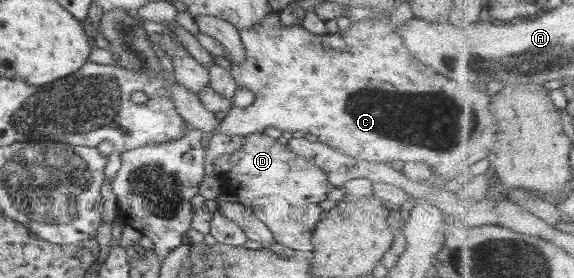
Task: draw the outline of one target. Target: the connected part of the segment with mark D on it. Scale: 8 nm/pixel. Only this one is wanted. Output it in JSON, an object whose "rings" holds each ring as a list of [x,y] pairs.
{"rings":[[[263,132],[242,136],[239,147],[229,155],[230,168],[221,174],[221,190],[224,190],[227,195],[229,193],[234,195],[237,203],[249,209],[251,214],[270,231],[274,243],[294,250],[295,253],[311,253],[313,251],[312,231],[321,219],[319,203],[327,198],[327,191],[330,189],[327,183],[330,178],[328,169],[293,153],[288,145],[277,143],[275,139]]]}

